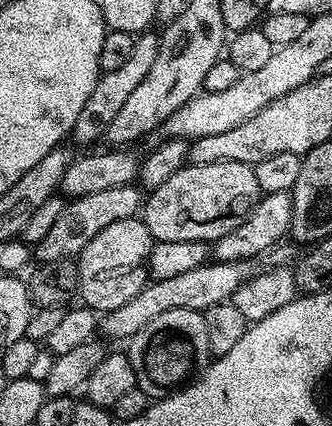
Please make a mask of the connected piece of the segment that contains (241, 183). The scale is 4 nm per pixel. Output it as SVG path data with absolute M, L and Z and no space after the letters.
M221 161L203 165L183 165L172 179L149 190L140 216L155 241L196 239L213 243L239 227L260 198L256 175L244 163Z

